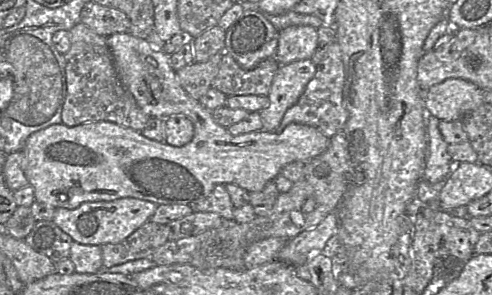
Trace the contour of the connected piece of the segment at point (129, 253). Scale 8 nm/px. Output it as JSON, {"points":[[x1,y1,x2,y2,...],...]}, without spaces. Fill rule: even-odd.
{"points":[[151,221,144,223,123,241,101,245,103,267,110,268,128,261,150,258,169,241,170,233,168,224]]}

